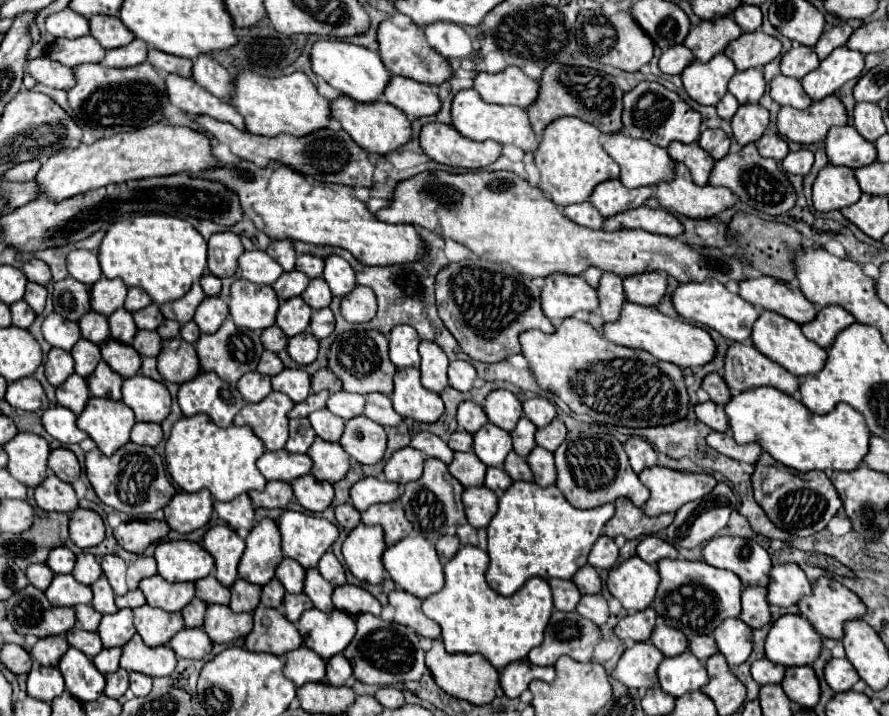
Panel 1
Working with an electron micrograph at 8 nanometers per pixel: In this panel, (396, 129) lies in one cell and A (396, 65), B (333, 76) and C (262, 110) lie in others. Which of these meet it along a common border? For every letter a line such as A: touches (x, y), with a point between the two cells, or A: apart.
A: apart
B: touches (358, 101)
C: touches (330, 109)

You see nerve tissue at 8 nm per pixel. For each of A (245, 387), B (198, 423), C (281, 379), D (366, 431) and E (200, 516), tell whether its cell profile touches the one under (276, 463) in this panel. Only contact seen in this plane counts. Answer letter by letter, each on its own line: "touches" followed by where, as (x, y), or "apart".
A: apart
B: touches (258, 468)
C: apart
D: apart
E: apart

